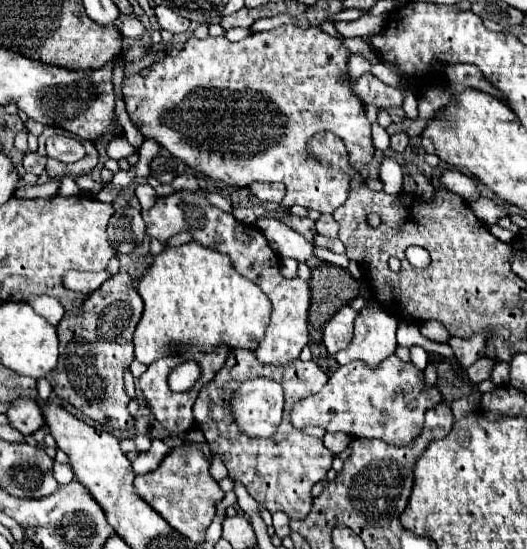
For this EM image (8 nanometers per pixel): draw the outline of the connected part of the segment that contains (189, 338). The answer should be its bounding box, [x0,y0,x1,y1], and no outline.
[133,242,271,366]

